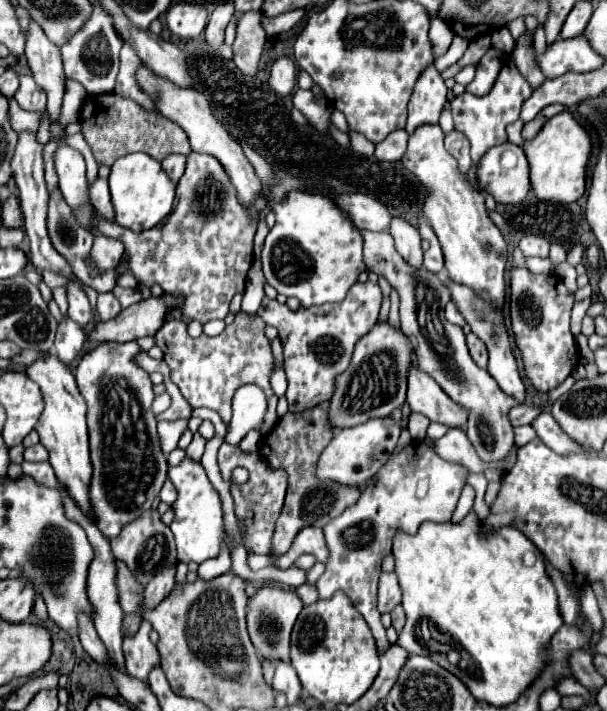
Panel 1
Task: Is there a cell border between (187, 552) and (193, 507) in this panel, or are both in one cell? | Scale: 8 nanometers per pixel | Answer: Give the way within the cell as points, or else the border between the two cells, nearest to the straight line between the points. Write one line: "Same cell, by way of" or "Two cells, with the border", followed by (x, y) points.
Same cell, by way of (201, 541)

